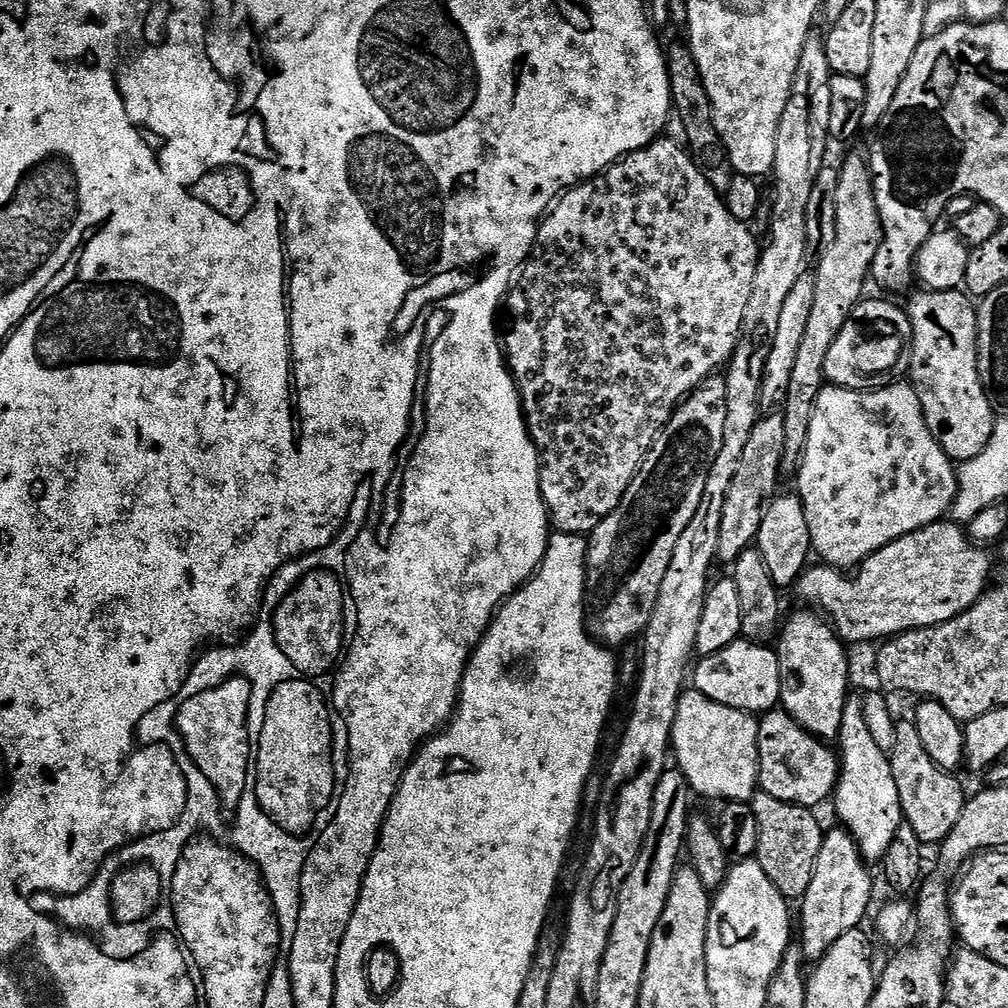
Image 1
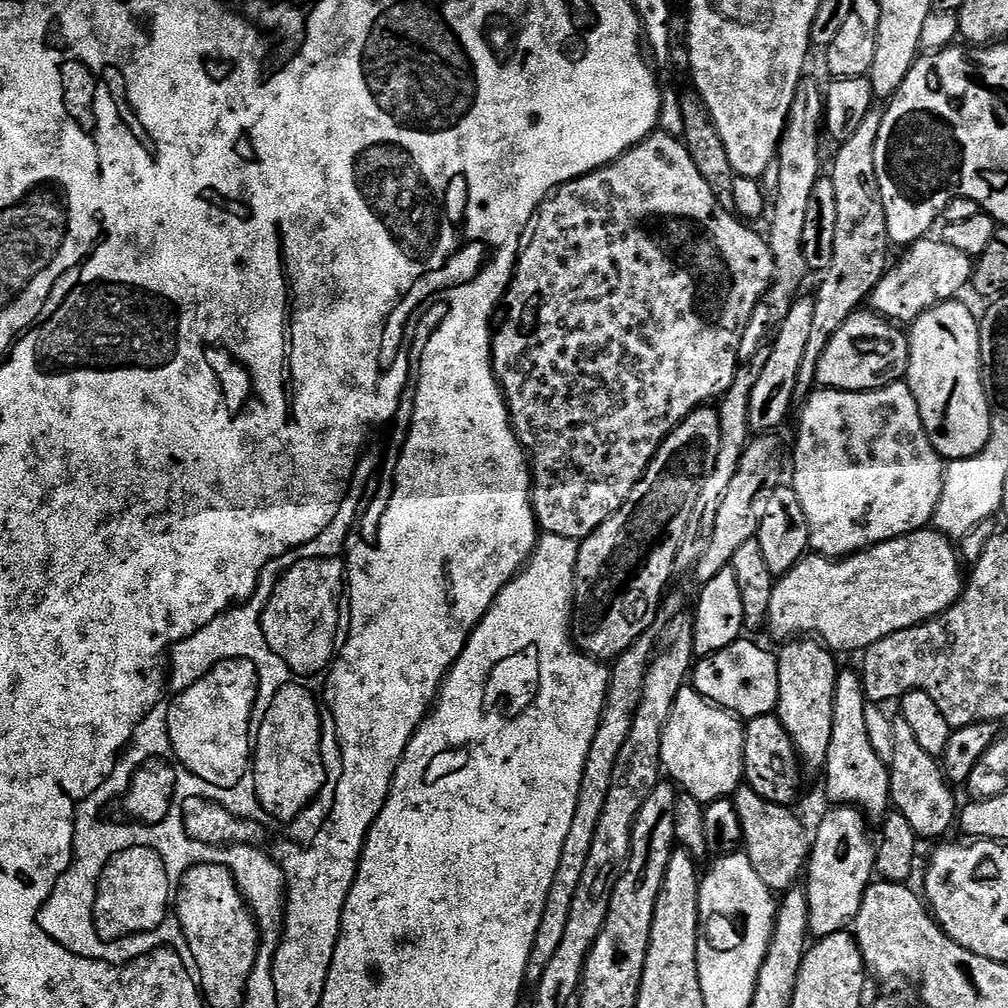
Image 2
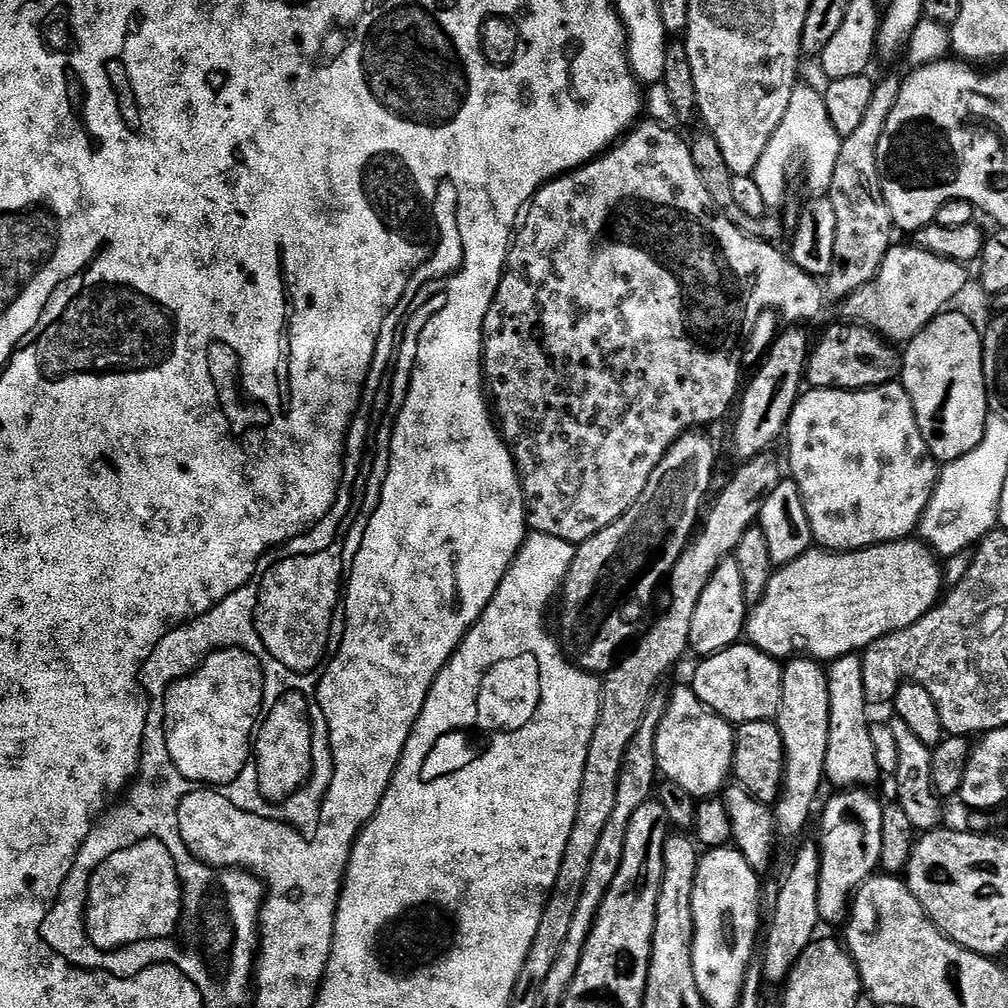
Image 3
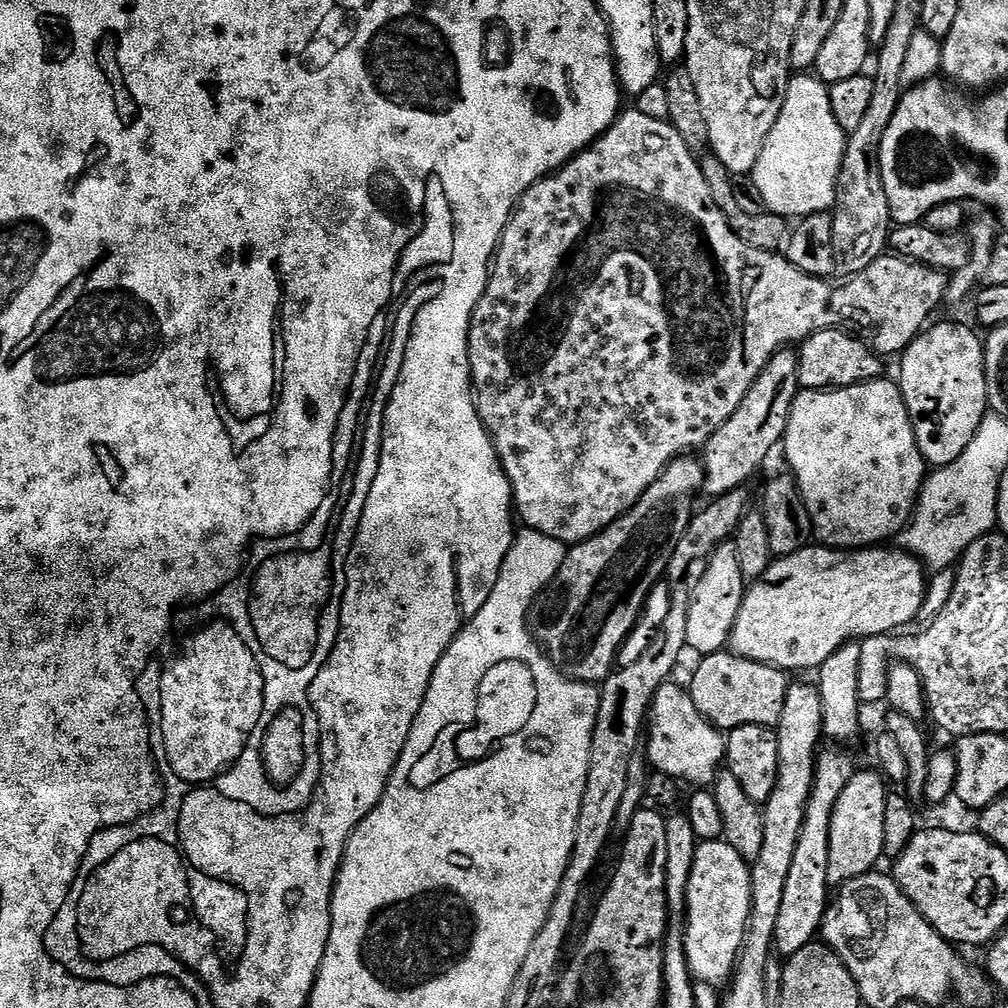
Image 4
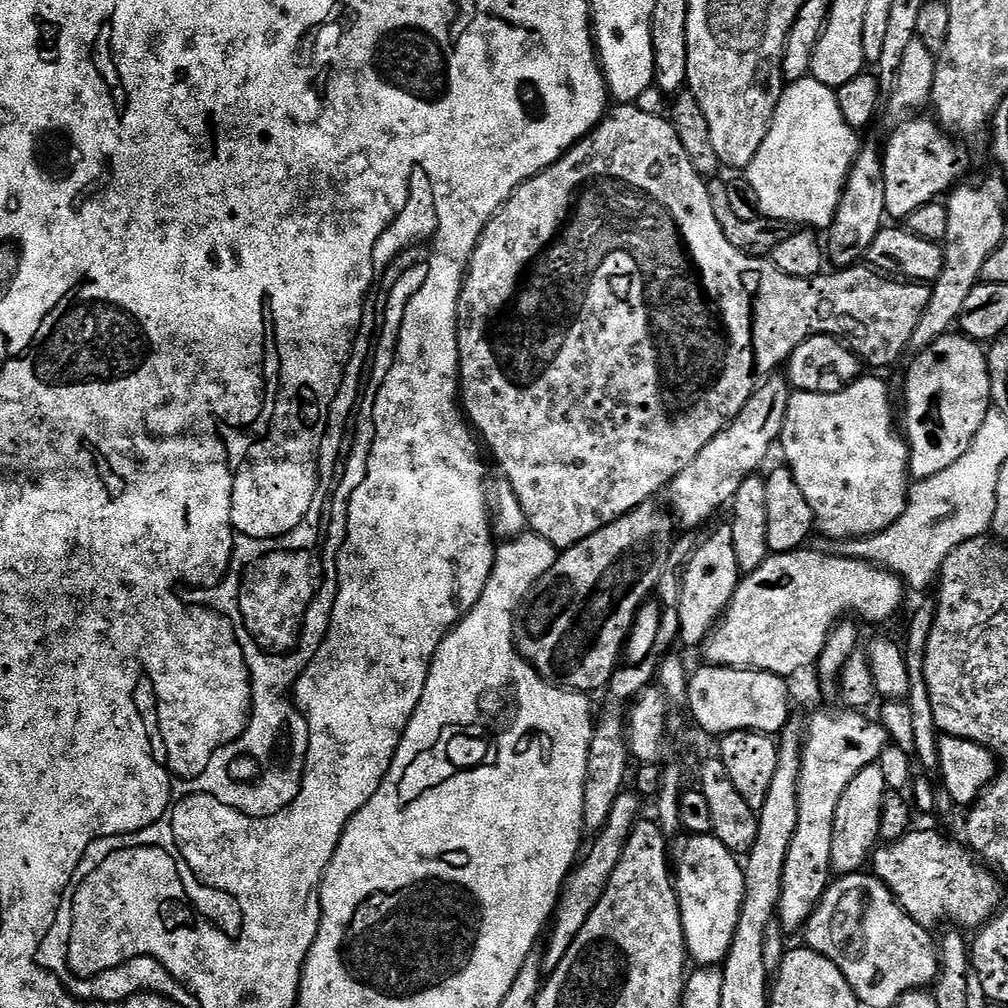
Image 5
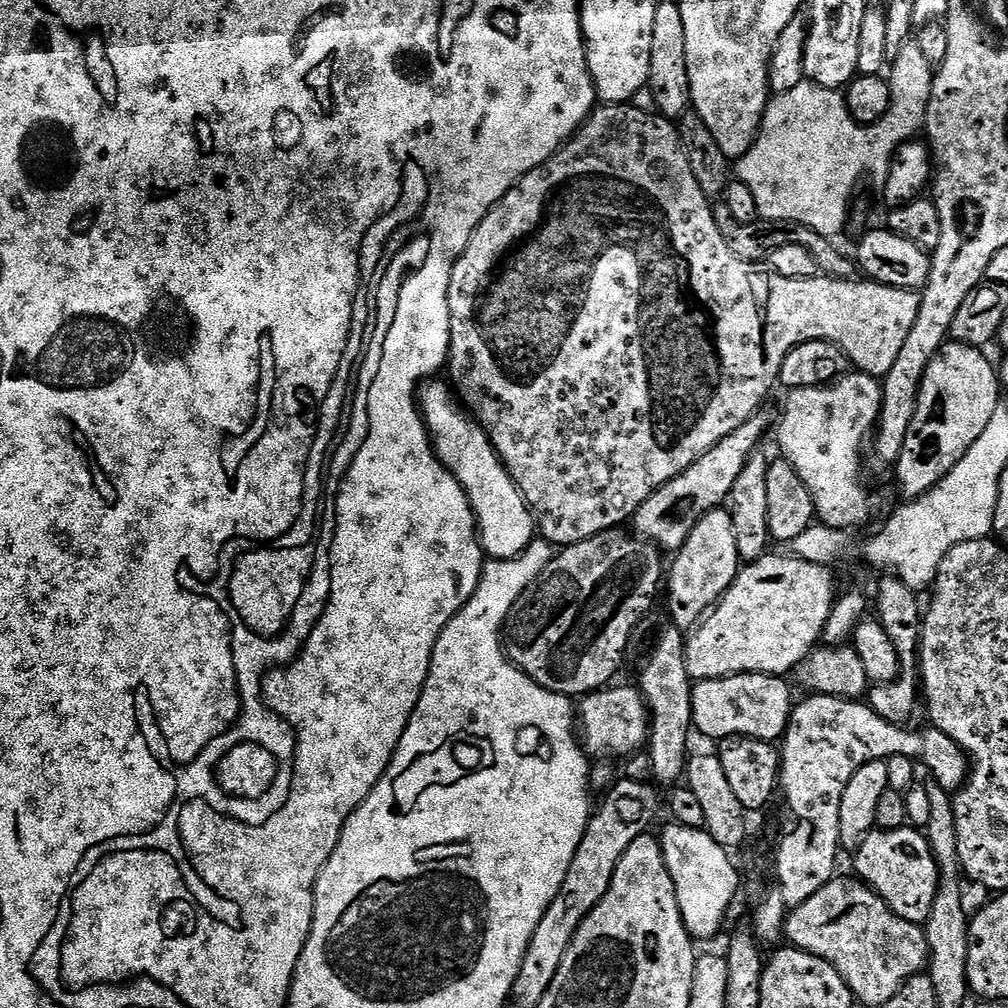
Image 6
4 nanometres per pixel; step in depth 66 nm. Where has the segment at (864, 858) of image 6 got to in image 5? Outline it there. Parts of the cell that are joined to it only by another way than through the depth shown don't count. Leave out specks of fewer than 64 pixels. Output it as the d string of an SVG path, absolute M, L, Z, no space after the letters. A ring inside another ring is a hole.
M913 830L900 840L877 847L870 868L918 926L932 930L935 924L949 920L952 923L949 925L957 929L979 930L1001 907L1001 881L995 871L985 867L963 843L960 844L936 832Z

